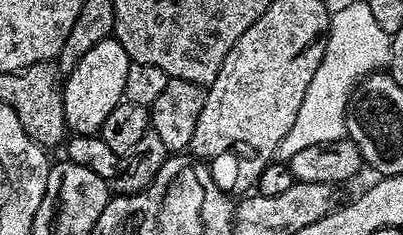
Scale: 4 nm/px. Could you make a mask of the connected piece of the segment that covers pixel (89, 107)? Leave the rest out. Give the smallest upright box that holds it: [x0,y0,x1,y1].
[61,37,130,135]

